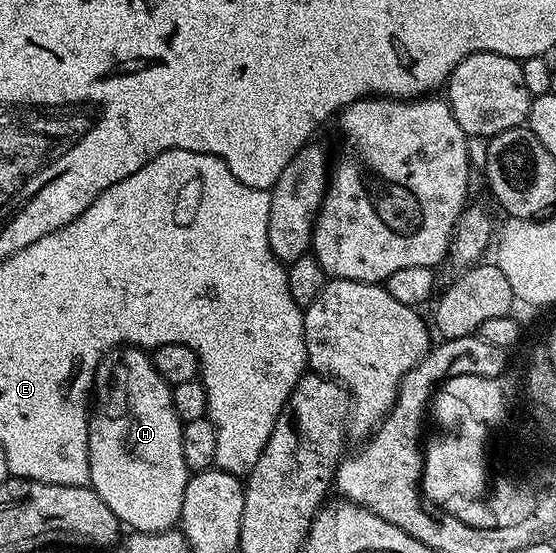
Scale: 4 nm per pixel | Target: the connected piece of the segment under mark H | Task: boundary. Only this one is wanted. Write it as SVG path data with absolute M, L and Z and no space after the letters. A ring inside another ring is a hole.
M124 346L117 350L111 350L103 357L94 374L92 387L92 409L89 411L90 427L88 428L88 452L90 453L90 486L98 493L100 500L112 508L112 512L118 518L123 527L131 526L131 531L140 534L159 534L165 530L173 530L182 521L182 509L184 508L184 488L190 478L191 471L184 464L184 444L182 443L182 428L184 423L177 416L177 410L173 404L173 389L169 382L165 382L154 371L150 362L150 355L145 349L137 346Z

